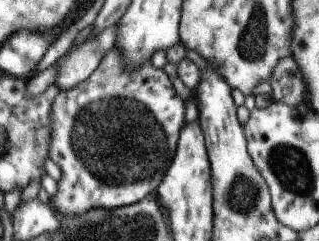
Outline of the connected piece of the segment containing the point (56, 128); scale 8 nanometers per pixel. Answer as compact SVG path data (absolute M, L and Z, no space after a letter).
M112 47L98 63L94 72L90 74L86 80L79 82L76 86L65 91L60 91L54 97L49 112L49 143L47 150L47 158L52 160L60 169L60 179L57 181L56 193L51 196L52 206L56 208L58 214L72 218L73 216L81 215L88 212L90 209L117 209L118 207L125 207L132 203L142 200L148 195L154 194L158 183L161 181L163 174L172 162L175 146L177 145L177 138L179 130L185 124L185 106L183 100L175 93L172 88L171 80L162 68L155 68L150 59L146 59L139 70L134 67L123 67L123 60L119 55L119 50Z

